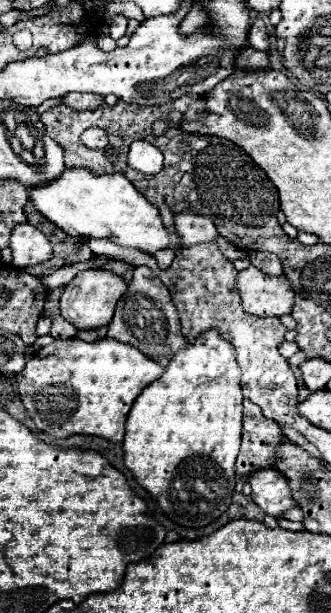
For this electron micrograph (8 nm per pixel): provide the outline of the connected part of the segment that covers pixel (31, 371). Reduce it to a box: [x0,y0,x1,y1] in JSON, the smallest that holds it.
[16,339,164,443]

